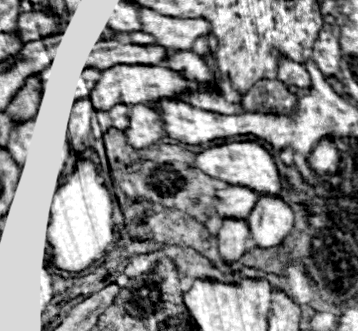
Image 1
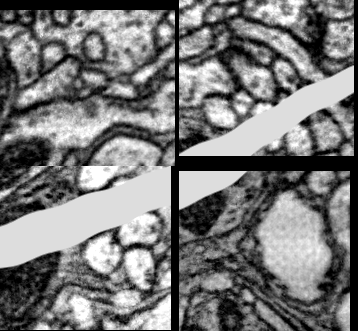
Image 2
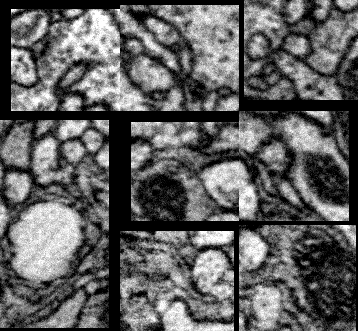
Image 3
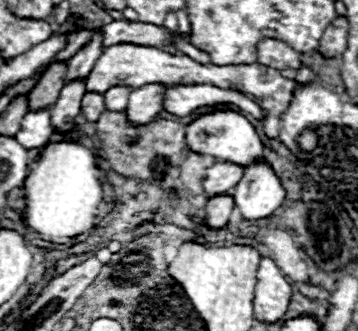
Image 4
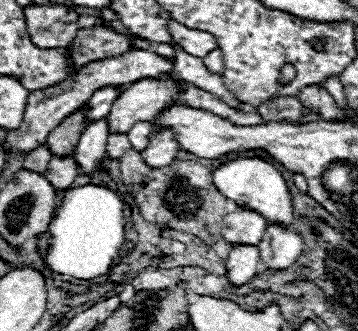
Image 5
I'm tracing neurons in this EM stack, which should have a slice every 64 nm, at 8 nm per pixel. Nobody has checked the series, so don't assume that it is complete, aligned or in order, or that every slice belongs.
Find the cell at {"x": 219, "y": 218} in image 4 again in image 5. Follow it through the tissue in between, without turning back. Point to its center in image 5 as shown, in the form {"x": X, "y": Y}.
{"x": 242, "y": 263}

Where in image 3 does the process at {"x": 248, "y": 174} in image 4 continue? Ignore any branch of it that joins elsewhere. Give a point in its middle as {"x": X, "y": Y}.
{"x": 249, "y": 248}

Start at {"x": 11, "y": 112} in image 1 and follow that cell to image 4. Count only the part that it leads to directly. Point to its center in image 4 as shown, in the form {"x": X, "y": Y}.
{"x": 46, "y": 93}

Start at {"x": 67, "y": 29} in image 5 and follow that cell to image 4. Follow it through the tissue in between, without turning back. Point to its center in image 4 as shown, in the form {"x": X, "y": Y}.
{"x": 27, "y": 0}

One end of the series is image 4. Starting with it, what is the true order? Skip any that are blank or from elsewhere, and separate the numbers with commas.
4, 1, 5, 2, 3

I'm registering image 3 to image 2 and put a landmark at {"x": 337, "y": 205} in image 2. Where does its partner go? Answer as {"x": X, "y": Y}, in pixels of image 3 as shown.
{"x": 2, "y": 205}

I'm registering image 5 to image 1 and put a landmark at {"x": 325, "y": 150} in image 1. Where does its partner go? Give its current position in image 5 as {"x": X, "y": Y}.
{"x": 336, "y": 170}

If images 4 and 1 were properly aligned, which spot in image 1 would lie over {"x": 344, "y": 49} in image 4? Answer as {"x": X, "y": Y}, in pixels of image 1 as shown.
{"x": 338, "y": 58}

